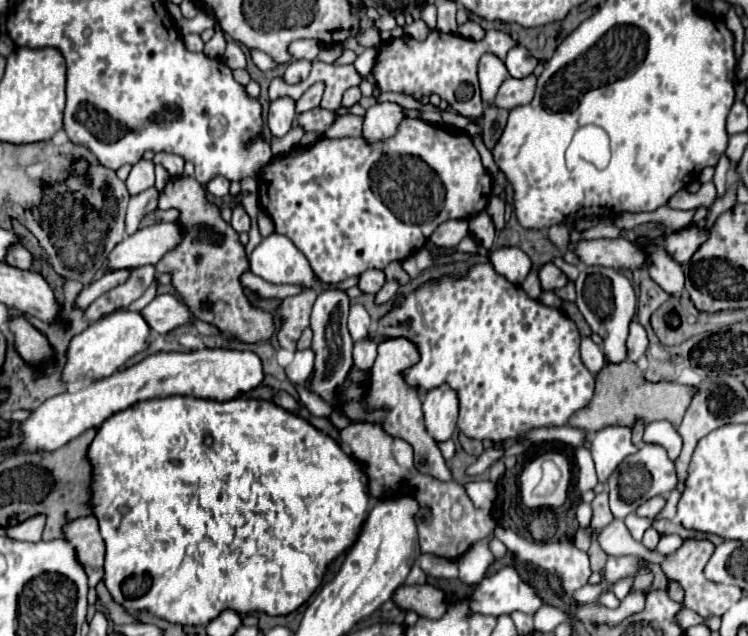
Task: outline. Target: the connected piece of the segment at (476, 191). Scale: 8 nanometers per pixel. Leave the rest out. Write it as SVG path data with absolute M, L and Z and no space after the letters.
M405 118L393 138L379 140L375 144L367 144L367 140L363 140L363 136L357 136L357 138L347 136L347 138L339 138L339 140L331 140L327 136L321 136L315 144L295 146L289 154L283 154L279 158L271 158L267 164L263 164L263 168L259 168L257 180L259 180L259 192L257 194L259 194L261 210L265 214L269 214L269 218L273 220L275 234L287 236L307 256L311 268L315 270L319 280L325 282L325 284L343 282L345 278L363 274L369 268L381 268L383 270L393 260L409 258L413 252L419 252L427 244L433 230L439 224L443 224L445 220L449 220L449 218L469 220L469 218L477 216L479 212L483 212L487 208L487 202L491 198L491 188L493 188L493 178L485 170L485 166L481 164L481 156L479 156L477 148L473 146L473 140L467 134L449 130L445 126L433 126L433 124L427 124L425 120L419 120L419 118L417 120Z

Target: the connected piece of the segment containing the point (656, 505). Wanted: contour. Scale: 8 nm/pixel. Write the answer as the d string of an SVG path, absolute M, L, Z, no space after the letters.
M655 496L655 498L647 500L647 502L643 502L643 504L637 508L637 514L643 516L643 518L653 520L653 518L657 518L657 514L663 510L663 506L665 506L665 498L663 498L663 496Z

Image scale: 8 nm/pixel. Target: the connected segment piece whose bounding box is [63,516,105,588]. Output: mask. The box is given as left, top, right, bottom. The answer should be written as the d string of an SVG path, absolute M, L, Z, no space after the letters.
M85 516L69 522L63 532L77 550L77 560L83 564L89 576L89 586L95 588L103 580L105 566L105 544L99 532L99 522L95 516Z

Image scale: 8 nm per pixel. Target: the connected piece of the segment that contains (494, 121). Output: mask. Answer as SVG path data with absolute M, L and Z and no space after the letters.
M493 102L485 106L485 116L483 116L483 142L485 146L491 150L493 144L497 142L499 134L503 132L505 128L505 122L507 122L507 116L509 116L509 110L501 110L497 108Z

